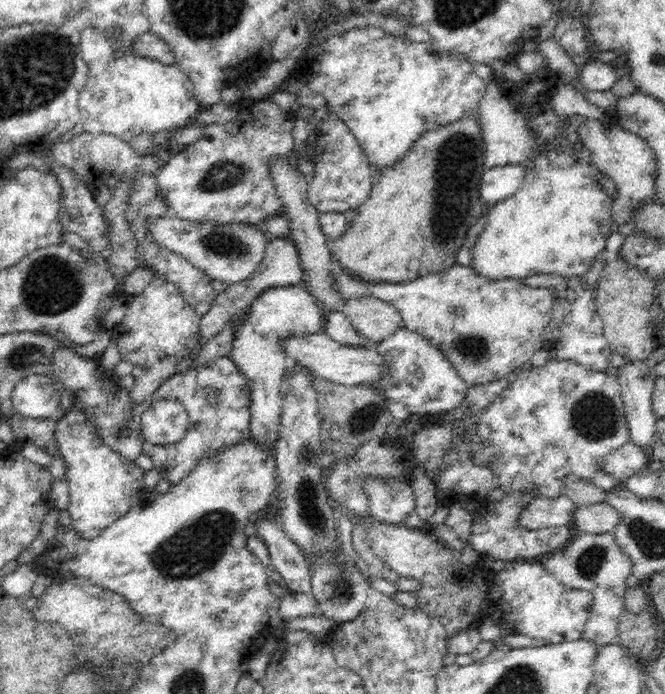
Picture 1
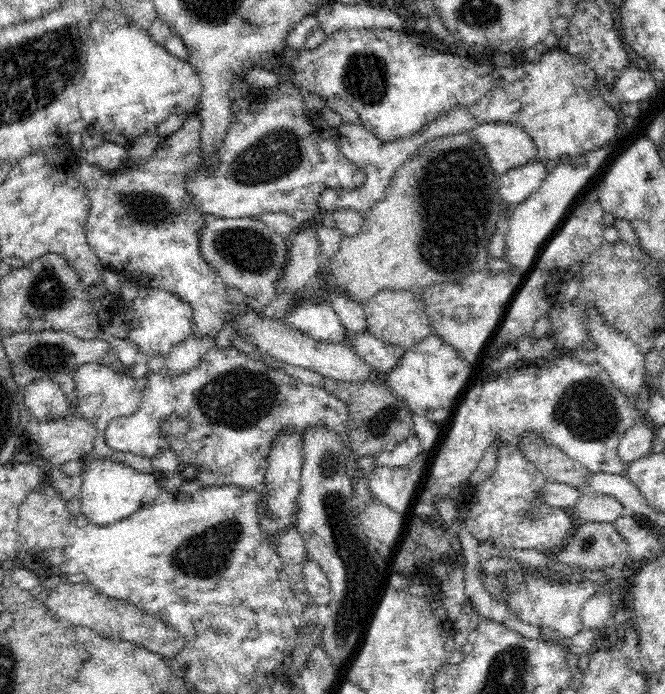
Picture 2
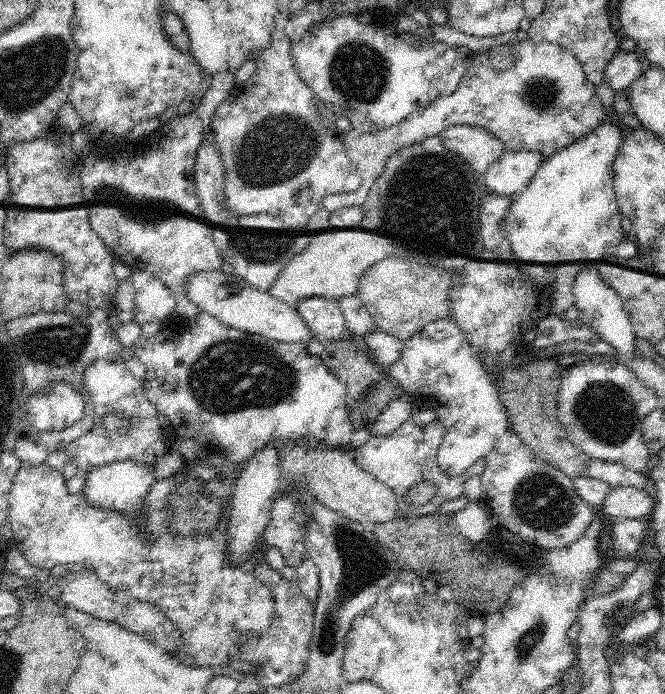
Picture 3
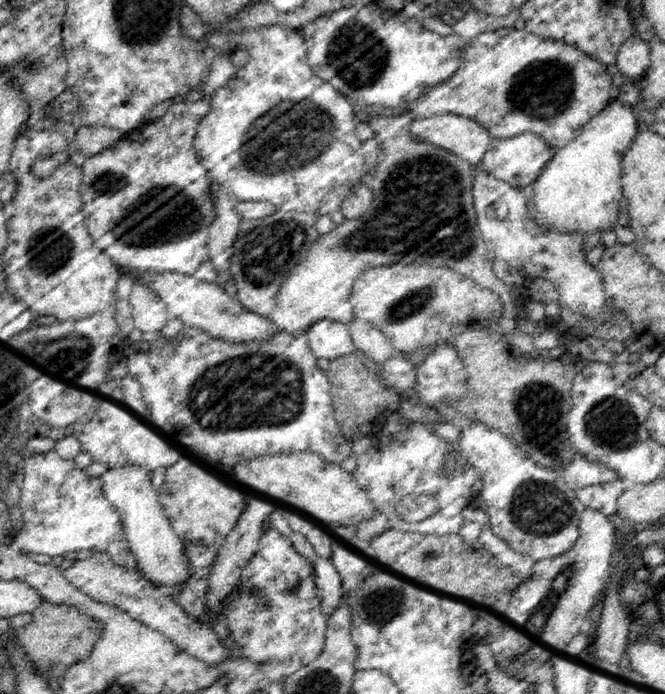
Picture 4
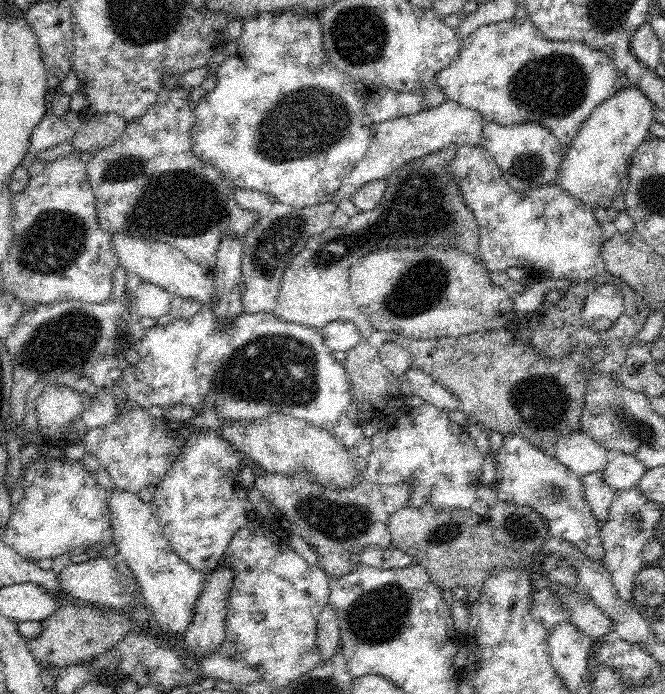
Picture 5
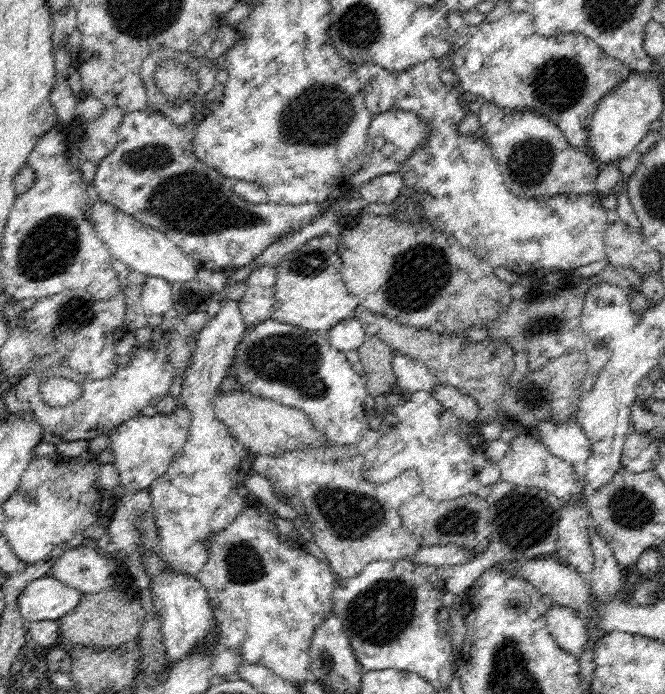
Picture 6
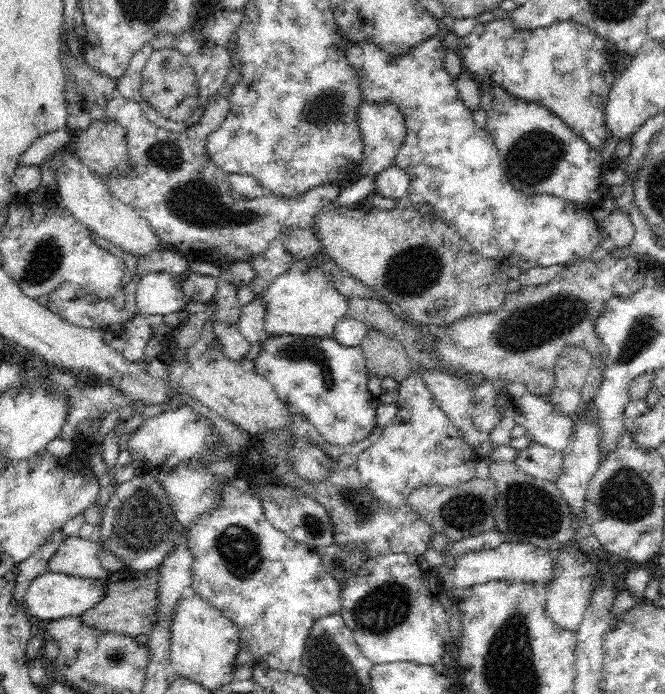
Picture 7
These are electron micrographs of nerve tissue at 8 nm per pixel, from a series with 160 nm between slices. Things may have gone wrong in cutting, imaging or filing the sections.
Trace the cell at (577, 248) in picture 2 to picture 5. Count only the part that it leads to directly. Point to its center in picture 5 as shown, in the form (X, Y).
(599, 158)

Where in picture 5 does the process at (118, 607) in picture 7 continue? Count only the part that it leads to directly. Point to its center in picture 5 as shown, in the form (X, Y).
(79, 632)

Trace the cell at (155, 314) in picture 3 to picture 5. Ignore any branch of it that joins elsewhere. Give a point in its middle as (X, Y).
(153, 301)

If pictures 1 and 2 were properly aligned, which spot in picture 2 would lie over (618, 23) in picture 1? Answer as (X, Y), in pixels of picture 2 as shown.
(640, 36)

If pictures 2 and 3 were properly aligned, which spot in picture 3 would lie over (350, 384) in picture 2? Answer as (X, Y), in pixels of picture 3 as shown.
(336, 366)

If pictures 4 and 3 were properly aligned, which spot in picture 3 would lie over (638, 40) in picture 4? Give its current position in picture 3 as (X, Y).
(638, 43)

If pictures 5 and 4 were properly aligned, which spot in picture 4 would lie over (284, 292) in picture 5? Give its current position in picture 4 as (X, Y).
(281, 298)

